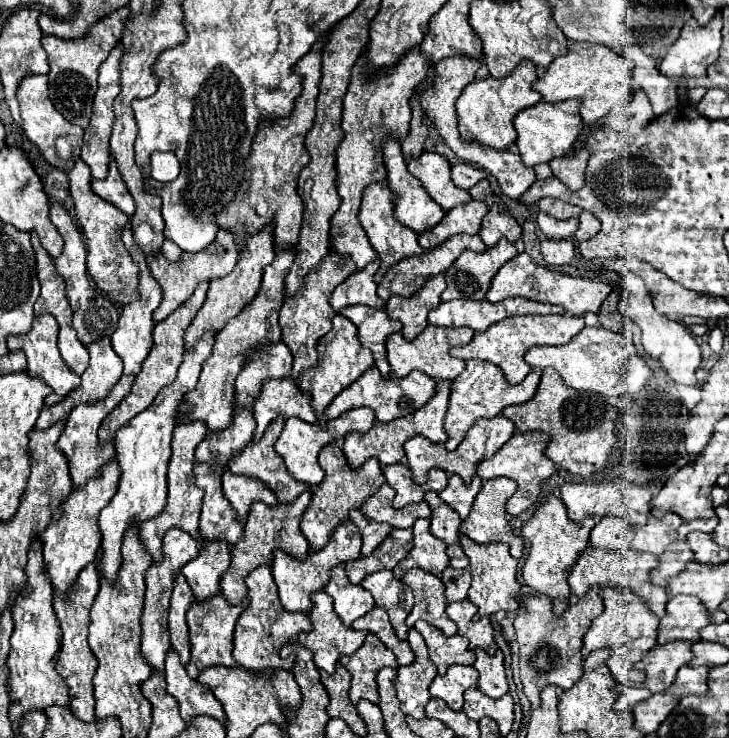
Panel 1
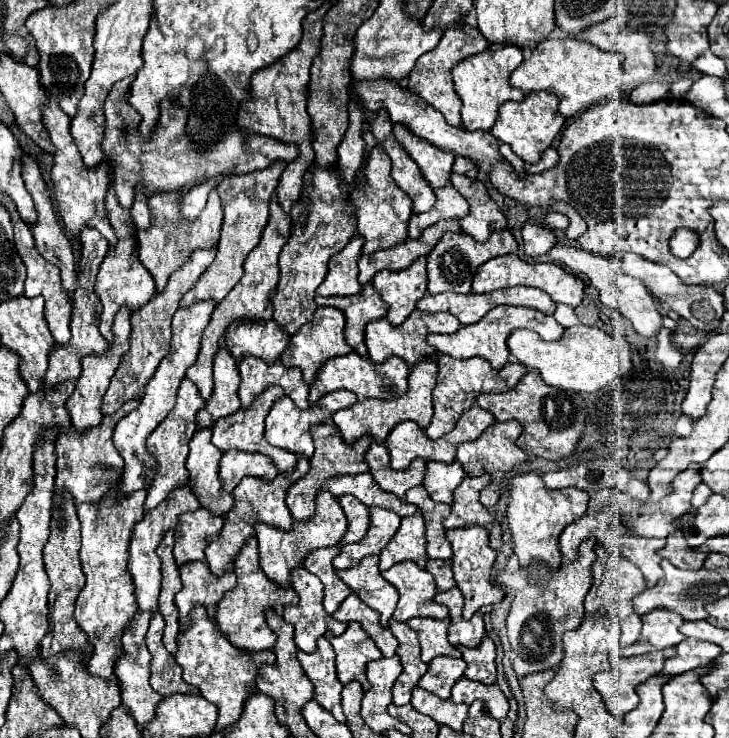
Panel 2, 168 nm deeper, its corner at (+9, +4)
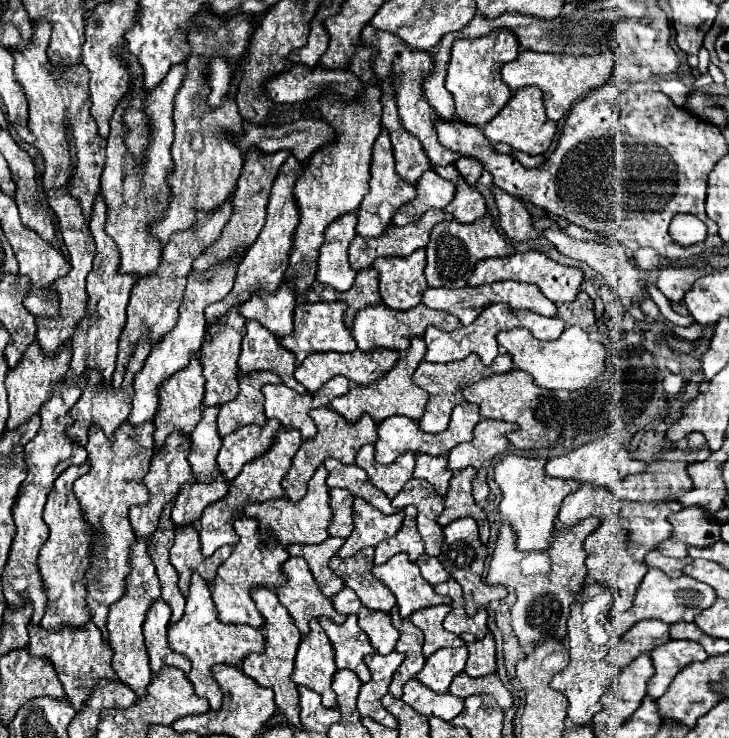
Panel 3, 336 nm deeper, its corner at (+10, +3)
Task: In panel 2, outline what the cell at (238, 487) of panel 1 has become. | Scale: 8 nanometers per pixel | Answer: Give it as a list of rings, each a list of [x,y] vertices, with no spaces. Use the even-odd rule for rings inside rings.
[[[226,451],[220,459],[220,481],[222,489],[232,493],[242,477],[264,477],[274,479],[278,471],[274,471],[274,463],[266,459],[266,455],[254,455],[250,451]]]

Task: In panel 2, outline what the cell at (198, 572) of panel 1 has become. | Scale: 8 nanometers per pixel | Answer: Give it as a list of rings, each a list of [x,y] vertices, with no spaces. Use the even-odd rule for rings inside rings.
[[[200,507],[194,513],[182,515],[174,531],[176,563],[182,565],[188,561],[204,559],[206,537],[218,533],[222,525],[224,525],[224,519],[220,515],[210,515],[210,511],[206,511],[204,507]]]

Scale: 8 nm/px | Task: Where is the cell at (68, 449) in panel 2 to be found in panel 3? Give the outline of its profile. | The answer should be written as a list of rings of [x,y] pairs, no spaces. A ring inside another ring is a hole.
[[[137,344],[137,352],[133,354],[133,360],[129,360],[129,366],[127,366],[127,374],[125,374],[125,380],[123,380],[123,386],[121,386],[121,392],[113,392],[111,386],[103,386],[101,384],[101,376],[99,374],[91,374],[89,378],[89,384],[85,386],[81,398],[77,400],[77,404],[69,410],[69,416],[73,418],[73,424],[69,428],[65,428],[67,436],[77,444],[77,446],[85,446],[87,444],[87,432],[91,428],[91,424],[97,424],[105,436],[109,440],[113,440],[113,432],[127,420],[129,412],[131,412],[131,400],[135,396],[135,390],[133,390],[133,380],[135,380],[135,374],[143,368],[145,364],[145,356],[149,356],[151,348],[149,344]]]

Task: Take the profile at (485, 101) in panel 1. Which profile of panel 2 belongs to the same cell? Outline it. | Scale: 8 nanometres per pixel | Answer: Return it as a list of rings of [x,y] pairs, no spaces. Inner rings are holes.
[[[500,45],[494,51],[482,51],[462,59],[458,65],[452,67],[454,89],[462,99],[462,123],[468,131],[490,131],[496,123],[498,109],[506,101],[520,101],[524,93],[514,89],[508,79],[510,73],[522,63],[522,49],[516,45]]]

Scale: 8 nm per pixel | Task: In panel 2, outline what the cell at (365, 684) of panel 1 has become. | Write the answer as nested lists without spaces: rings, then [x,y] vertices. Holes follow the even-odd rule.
[[[348,623],[348,629],[342,635],[326,635],[336,651],[336,667],[340,683],[348,683],[358,679],[362,689],[370,689],[370,681],[366,679],[366,665],[382,657],[376,643],[368,637],[360,623]]]

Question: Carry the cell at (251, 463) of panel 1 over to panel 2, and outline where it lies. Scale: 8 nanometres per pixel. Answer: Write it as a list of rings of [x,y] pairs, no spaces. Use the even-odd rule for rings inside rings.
[[[270,385],[270,389],[266,389],[262,395],[258,395],[258,399],[254,399],[254,403],[246,409],[238,409],[234,415],[228,415],[228,417],[222,417],[214,423],[212,427],[212,443],[222,449],[222,451],[228,451],[228,449],[240,449],[240,451],[256,451],[256,453],[262,453],[262,455],[268,455],[280,473],[290,473],[294,469],[294,463],[296,463],[296,455],[290,453],[290,451],[282,451],[270,443],[266,443],[264,439],[264,419],[272,407],[272,403],[276,399],[280,399],[284,395],[282,387],[278,385]]]

